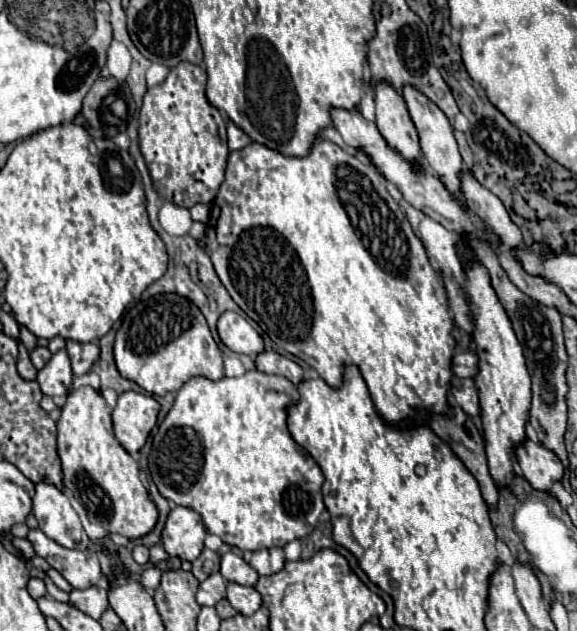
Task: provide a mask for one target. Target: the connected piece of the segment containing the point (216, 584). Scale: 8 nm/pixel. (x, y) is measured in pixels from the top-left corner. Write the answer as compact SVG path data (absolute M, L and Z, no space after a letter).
M216 572L216 574L210 574L198 586L196 600L200 606L216 606L224 596L226 596L226 580L222 578L220 572Z

